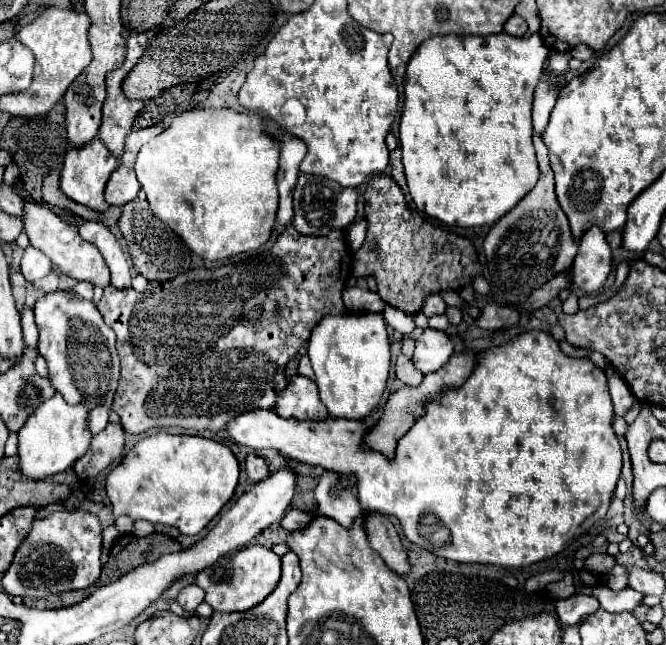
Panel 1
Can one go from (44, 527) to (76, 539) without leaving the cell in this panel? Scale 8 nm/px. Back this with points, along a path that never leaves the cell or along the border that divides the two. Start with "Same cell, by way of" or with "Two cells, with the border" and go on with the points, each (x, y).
Same cell, by way of (60, 539)

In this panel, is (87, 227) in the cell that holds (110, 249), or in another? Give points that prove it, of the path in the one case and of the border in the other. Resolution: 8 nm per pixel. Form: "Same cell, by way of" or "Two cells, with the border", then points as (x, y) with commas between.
Same cell, by way of (102, 231)

